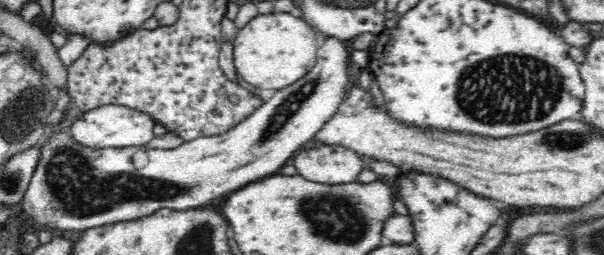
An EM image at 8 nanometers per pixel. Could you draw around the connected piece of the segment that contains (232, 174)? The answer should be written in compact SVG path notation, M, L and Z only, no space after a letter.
M328 37L325 44L318 48L315 68L297 82L276 91L234 129L220 135L199 137L171 150L144 146L91 149L75 142L69 132L56 131L43 145L42 157L21 202L22 209L33 222L47 227L54 234L68 230L83 232L97 226L143 218L159 208L185 210L209 206L213 200L230 195L259 178L275 172L279 174L280 169L289 164L302 145L314 138L344 101L349 84L349 56L350 52L341 39Z

